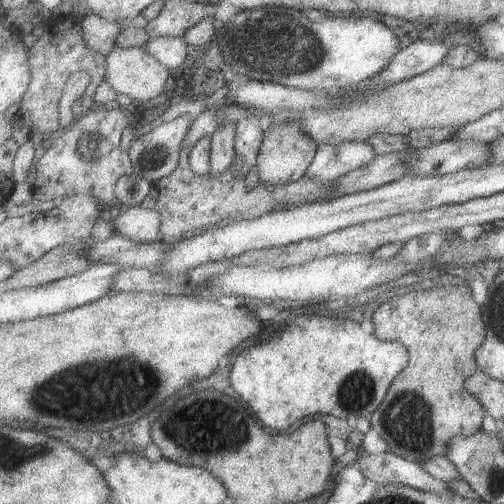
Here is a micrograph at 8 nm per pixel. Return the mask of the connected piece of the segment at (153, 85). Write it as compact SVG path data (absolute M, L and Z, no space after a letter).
M116 46L113 52L107 56L107 82L112 86L118 94L124 94L127 100L137 100L144 108L153 103L153 99L157 98L159 94L163 94L171 87L171 79L175 73L171 72L158 58L155 58L149 51L143 47L131 47L128 49Z

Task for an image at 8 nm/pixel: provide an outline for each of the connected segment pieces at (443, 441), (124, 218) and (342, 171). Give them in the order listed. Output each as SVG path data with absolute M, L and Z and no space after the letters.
M467 284L419 290L395 298L391 296L387 302L380 303L380 306L381 308L377 307L375 312L377 336L384 341L403 342L407 350L411 350L411 364L403 374L399 374L383 406L373 414L373 426L387 444L388 452L424 466L427 459L446 455L450 449L450 442L454 441L455 437L471 436L481 430L483 418L487 414L486 406L483 406L483 403L466 387L466 380L479 368L475 352L487 338L481 306L477 304L473 290Z
M131 207L113 214L111 221L116 232L137 242L153 242L161 239L163 217L158 210L147 207Z
M342 142L338 145L320 144L318 153L307 169L305 178L329 183L360 169L370 163L378 154L365 142Z

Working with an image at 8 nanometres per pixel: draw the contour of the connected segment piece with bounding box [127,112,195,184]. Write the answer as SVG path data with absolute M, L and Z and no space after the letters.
M184 112L170 122L154 121L143 128L141 136L131 142L127 150L132 158L133 172L157 184L163 177L173 174L180 165L180 154L194 118Z

